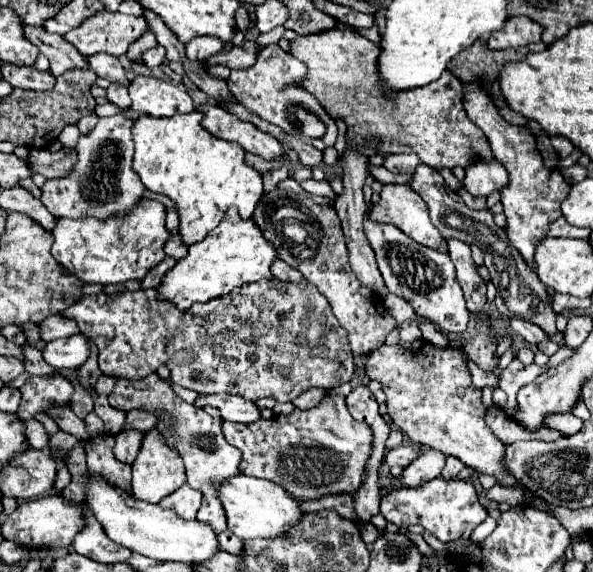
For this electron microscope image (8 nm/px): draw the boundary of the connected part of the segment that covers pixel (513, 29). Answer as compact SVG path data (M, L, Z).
M508 17L506 25L494 31L488 39L490 49L508 49L508 47L522 47L540 41L542 27L538 27L528 17Z

